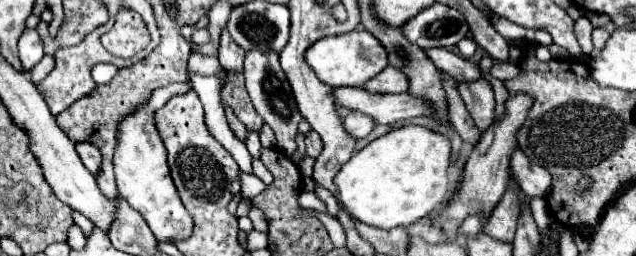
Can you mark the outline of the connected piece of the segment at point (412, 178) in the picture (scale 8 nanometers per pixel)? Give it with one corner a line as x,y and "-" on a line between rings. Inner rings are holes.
406,125
378,137
338,171
334,185
342,209
356,221
378,229
406,227
430,215
448,195
450,141
426,127

